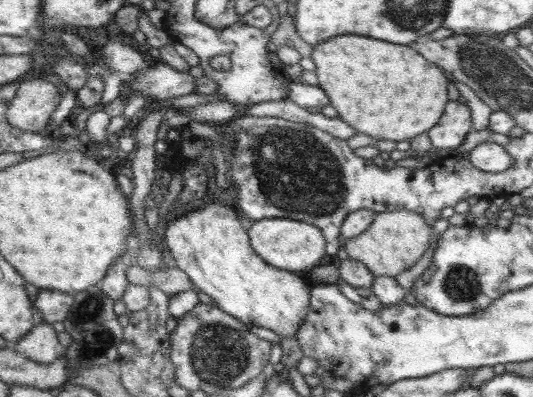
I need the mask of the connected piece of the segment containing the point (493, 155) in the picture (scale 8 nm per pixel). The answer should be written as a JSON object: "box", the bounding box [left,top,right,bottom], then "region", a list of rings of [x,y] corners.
{"box":[468,143,513,173],"region":[[[499,143],[477,145],[468,155],[469,161],[481,171],[499,173],[513,164],[511,155]]]}

